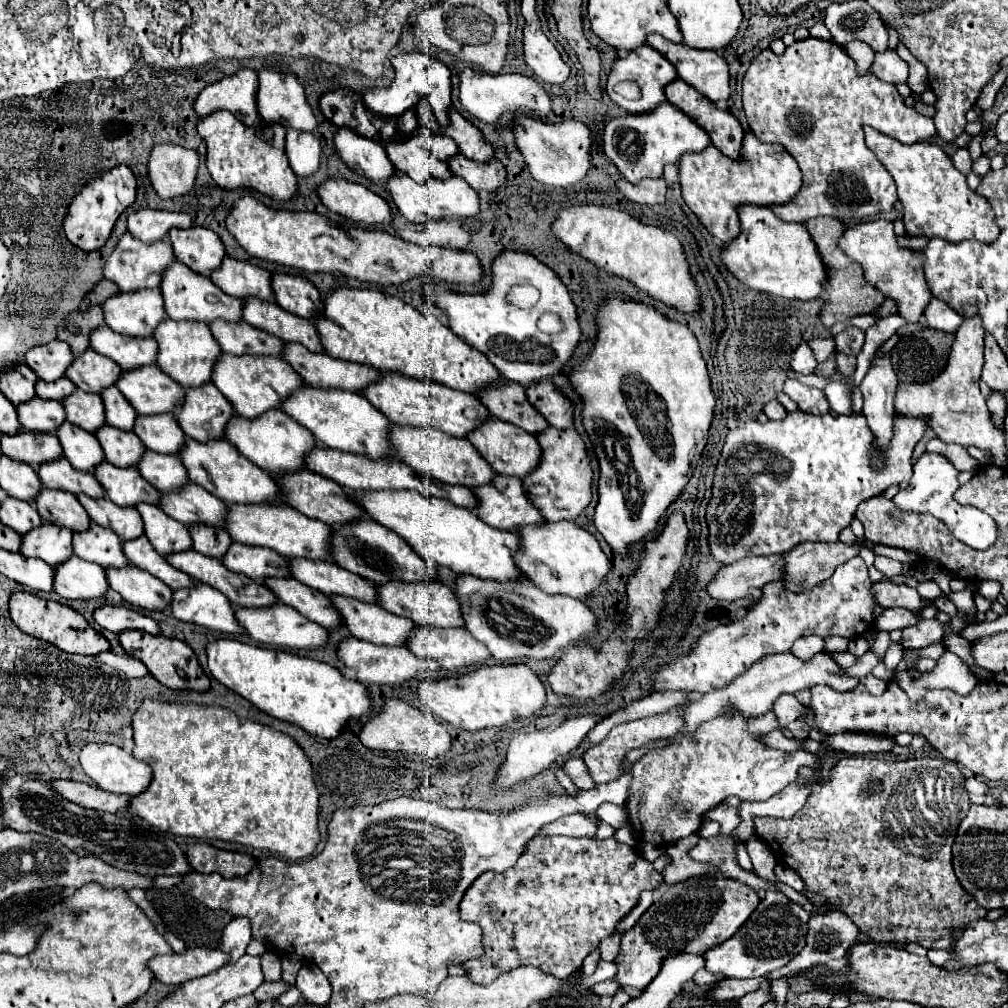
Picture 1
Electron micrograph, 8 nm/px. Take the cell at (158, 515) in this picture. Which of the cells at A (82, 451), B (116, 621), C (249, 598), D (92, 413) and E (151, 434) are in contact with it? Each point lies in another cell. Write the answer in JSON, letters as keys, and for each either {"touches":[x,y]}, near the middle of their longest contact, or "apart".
{"A":"apart","B":"apart","C":{"touches":[177,551]},"D":"apart","E":"apart"}

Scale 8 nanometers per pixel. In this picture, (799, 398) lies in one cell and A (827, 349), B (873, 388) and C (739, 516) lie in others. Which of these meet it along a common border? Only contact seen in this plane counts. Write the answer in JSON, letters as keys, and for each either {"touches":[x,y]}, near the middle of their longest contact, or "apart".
{"A":"apart","B":"apart","C":{"touches":[812,413]}}

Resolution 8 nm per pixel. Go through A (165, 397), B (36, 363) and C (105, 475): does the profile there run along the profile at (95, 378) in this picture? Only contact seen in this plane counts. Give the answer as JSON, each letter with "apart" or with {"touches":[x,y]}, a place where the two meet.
{"A":{"touches":[117,377]},"B":{"touches":[67,366]},"C":"apart"}

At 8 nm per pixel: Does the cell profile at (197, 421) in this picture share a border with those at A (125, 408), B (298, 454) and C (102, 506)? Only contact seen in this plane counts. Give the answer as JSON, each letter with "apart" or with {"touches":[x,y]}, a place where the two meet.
{"A":"apart","B":{"touches":[226,424]},"C":"apart"}

